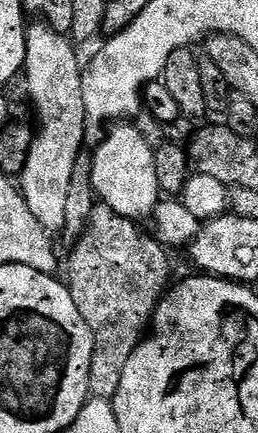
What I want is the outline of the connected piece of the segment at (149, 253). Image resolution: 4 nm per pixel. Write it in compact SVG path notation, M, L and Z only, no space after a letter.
M99 203L90 216L90 221L84 230L84 234L77 237L75 244L78 245L71 250L70 265L66 268L67 274L70 275L68 287L72 294L72 302L76 302L76 310L80 310L84 322L88 322L88 330L92 330L92 334L94 335L92 366L90 367L90 395L100 400L113 401L116 390L120 390L120 382L124 375L124 365L128 363L128 358L132 358L132 350L136 350L136 346L141 344L147 335L148 329L151 327L154 319L154 311L157 310L158 303L162 301L162 297L166 295L172 284L172 279L170 280L170 260L166 257L167 249L159 244L153 235L147 234L147 236L145 236L138 227L139 225L135 223L135 221L124 218L120 214L116 214L106 204Z

